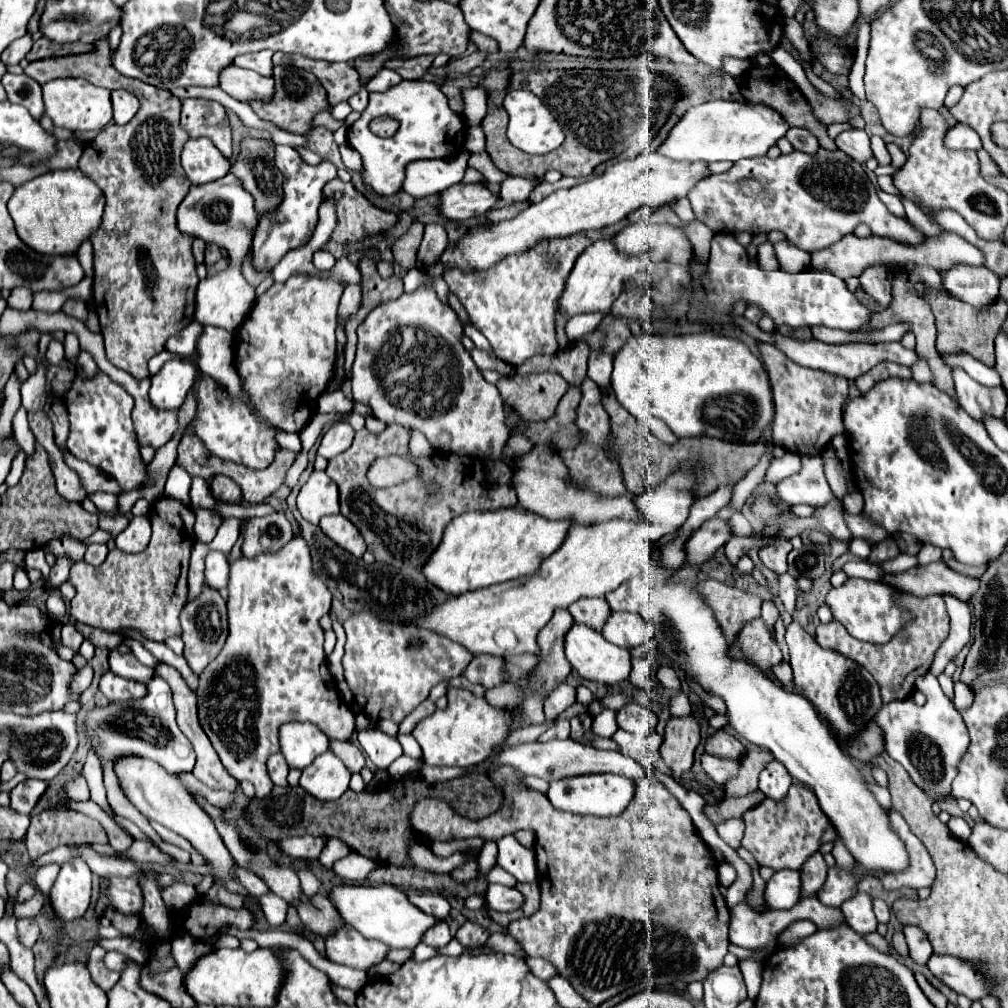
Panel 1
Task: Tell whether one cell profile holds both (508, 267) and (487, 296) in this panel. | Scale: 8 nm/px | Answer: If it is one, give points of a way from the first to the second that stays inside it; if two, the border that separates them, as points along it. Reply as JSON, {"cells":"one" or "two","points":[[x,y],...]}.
{"cells":"one","points":[[501,284]]}

